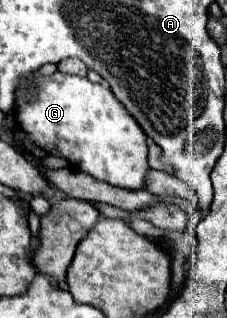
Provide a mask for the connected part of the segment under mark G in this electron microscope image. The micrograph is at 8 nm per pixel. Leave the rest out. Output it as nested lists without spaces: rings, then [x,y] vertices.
[[[55,72],[53,76],[43,76],[35,84],[35,98],[27,100],[27,96],[17,96],[17,122],[21,130],[31,138],[33,144],[37,144],[43,152],[51,156],[61,156],[69,160],[71,166],[77,170],[85,170],[97,180],[109,182],[119,188],[127,190],[139,190],[145,186],[149,164],[147,164],[147,136],[137,124],[137,120],[125,110],[125,106],[115,100],[115,94],[105,84],[93,84],[89,78],[71,76]]]

